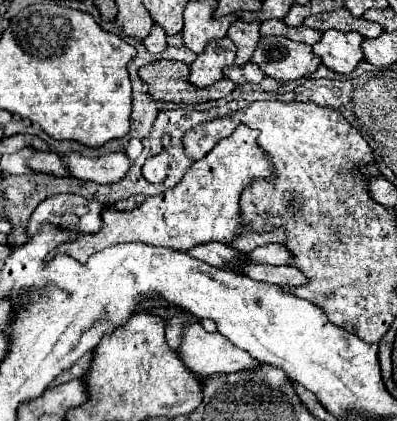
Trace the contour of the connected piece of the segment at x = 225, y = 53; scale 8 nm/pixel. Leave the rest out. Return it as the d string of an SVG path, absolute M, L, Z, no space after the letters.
M219 38L207 42L203 54L195 58L189 66L189 80L197 88L207 88L223 78L223 68L231 66L235 60L235 44L231 38Z

